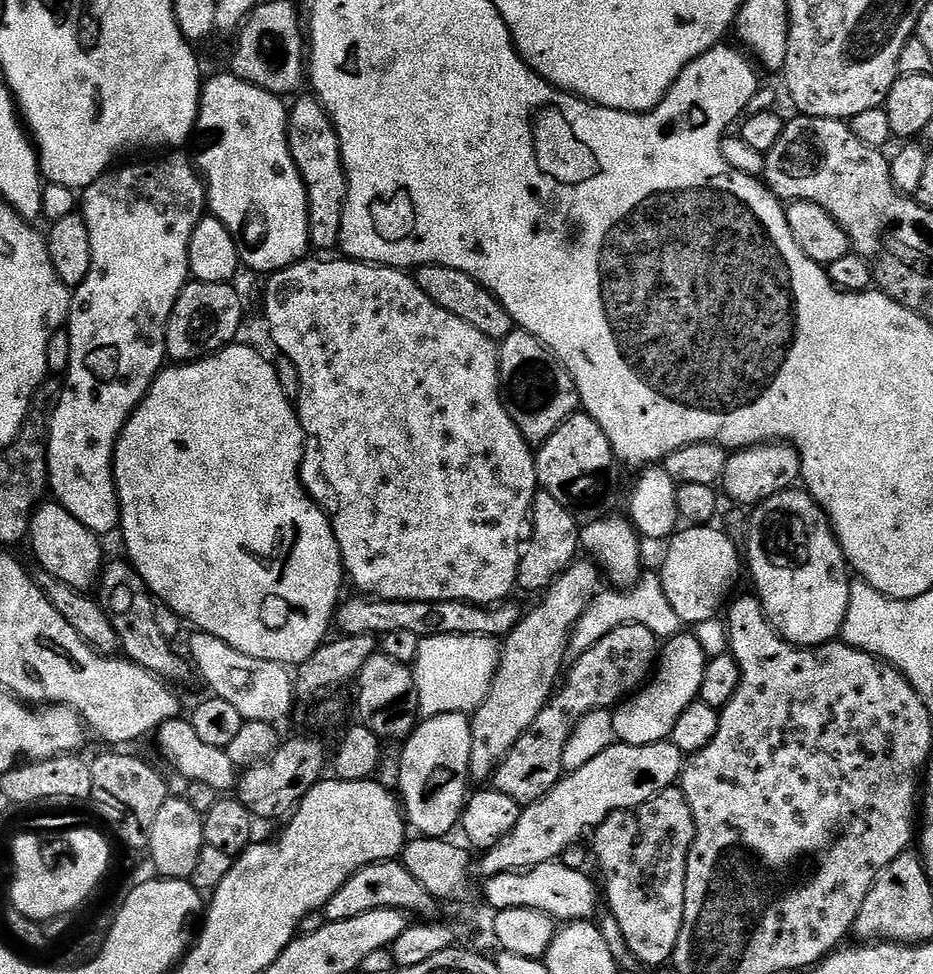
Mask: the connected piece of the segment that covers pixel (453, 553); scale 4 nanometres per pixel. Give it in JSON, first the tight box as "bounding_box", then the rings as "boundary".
{"bounding_box":[264,258,538,606],"boundary":[[[305,258],[267,277],[264,316],[268,319],[268,332],[272,335],[273,342],[284,351],[285,358],[296,367],[296,372],[300,375],[300,425],[305,433],[316,432],[316,436],[320,436],[320,444],[324,444],[324,468],[328,468],[328,477],[332,484],[336,484],[340,497],[344,499],[344,512],[336,515],[340,520],[336,537],[344,558],[347,579],[351,583],[353,580],[360,587],[357,589],[361,593],[381,600],[457,600],[467,604],[491,606],[509,599],[513,595],[512,591],[517,591],[518,588],[516,579],[520,569],[522,541],[530,524],[538,485],[533,445],[518,430],[518,426],[512,421],[509,405],[502,399],[500,350],[497,341],[474,330],[474,326],[462,322],[462,318],[442,310],[442,306],[434,303],[407,271],[386,268],[379,264],[362,264],[347,258],[312,259]]]}

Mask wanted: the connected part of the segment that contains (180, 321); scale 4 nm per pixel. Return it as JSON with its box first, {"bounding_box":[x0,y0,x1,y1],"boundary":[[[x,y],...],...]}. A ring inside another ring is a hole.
{"bounding_box":[166,282,244,362],"boundary":[[[189,282],[185,284],[176,300],[174,310],[168,319],[166,330],[167,359],[172,362],[191,362],[201,360],[204,356],[212,356],[215,352],[221,352],[229,344],[237,339],[240,327],[244,324],[244,304],[240,301],[238,293],[232,289],[231,283],[226,284],[201,284]]]}

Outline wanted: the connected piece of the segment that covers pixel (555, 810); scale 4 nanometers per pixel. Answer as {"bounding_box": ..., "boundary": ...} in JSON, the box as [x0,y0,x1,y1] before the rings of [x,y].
{"bounding_box":[478,739,686,877],"boundary":[[[671,739],[652,745],[612,743],[598,758],[586,762],[582,770],[567,773],[550,794],[527,805],[518,818],[518,826],[502,842],[483,853],[478,860],[483,877],[503,872],[523,872],[539,864],[559,861],[560,856],[583,832],[591,833],[614,812],[627,812],[645,804],[659,792],[679,781],[686,763],[686,753],[672,744]]]}

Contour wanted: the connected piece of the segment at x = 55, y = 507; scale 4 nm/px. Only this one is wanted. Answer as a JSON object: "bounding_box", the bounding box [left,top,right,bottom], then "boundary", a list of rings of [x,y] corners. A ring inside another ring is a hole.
{"bounding_box":[31,502,106,590],"boundary":[[[45,502],[32,515],[31,544],[37,562],[44,567],[47,575],[61,580],[73,590],[92,590],[97,587],[106,567],[101,537],[82,526],[82,522],[78,522],[78,518],[74,518],[74,514],[67,512],[58,502]]]}

